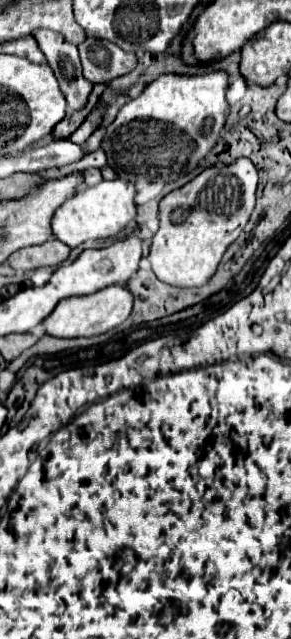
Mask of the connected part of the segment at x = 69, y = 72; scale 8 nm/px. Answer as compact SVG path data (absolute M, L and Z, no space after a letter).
M35 29L31 35L35 37L39 49L47 57L47 63L59 81L59 87L67 99L67 109L79 111L85 107L93 83L89 83L81 73L77 47L73 43L67 43L61 33L51 29Z

